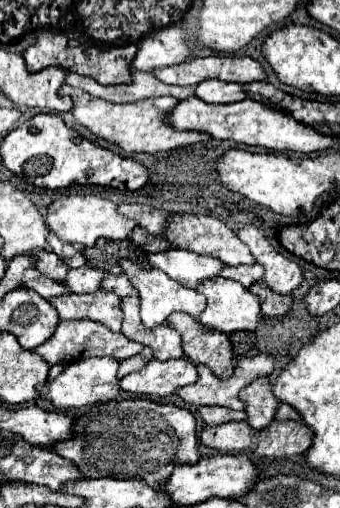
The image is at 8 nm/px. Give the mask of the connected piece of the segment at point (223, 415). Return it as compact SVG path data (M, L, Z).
M202 406L198 412L200 412L202 420L204 420L208 426L218 426L218 424L232 422L232 420L246 420L244 410L242 410L242 412L224 410L222 406L220 406L220 408L218 408L218 406Z

